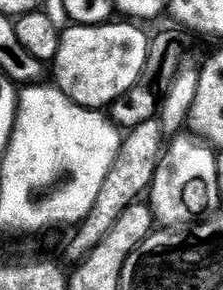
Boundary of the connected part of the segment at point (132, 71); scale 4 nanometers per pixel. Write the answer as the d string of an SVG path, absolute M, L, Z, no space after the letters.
M123 23L127 25L76 25L71 29L64 28L59 38L59 50L53 62L55 68L54 84L73 103L77 103L86 109L106 110L115 104L120 98L126 97L132 89L136 88L144 80L143 72L148 72L151 52L151 41L142 33L140 26L135 23Z

